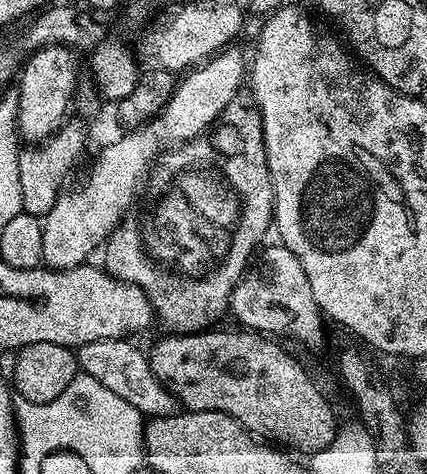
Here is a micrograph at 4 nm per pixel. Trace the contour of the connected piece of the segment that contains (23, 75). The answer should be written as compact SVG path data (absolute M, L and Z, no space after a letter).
M42 45L22 62L17 77L19 106L17 107L17 132L24 142L47 141L68 120L67 108L77 97L79 69L75 57L66 45Z

